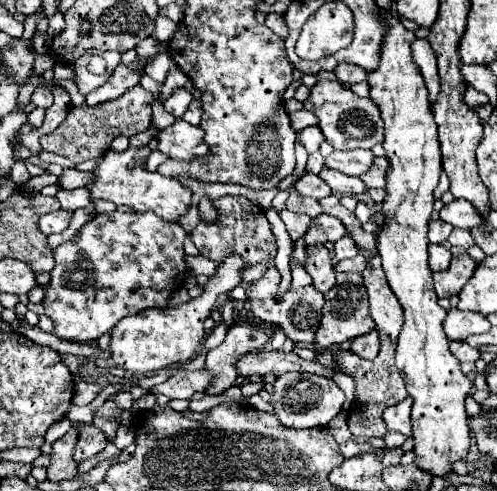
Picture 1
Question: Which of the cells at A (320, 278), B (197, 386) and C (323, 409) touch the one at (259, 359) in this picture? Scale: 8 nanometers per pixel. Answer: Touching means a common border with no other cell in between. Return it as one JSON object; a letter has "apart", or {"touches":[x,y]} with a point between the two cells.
{"A":"apart","B":"apart","C":{"touches":[305,372]}}

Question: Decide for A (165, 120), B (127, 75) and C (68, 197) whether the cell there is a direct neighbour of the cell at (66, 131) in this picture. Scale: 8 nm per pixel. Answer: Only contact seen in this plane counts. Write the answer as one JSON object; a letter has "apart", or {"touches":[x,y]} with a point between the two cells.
{"A":{"touches":[151,111]},"B":{"touches":[113,98]},"C":"apart"}

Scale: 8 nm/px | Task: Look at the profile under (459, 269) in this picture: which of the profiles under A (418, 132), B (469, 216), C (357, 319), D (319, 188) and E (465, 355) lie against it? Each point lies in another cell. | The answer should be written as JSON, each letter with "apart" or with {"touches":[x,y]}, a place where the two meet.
{"A":{"touches":[433,285]},"B":"apart","C":"apart","D":"apart","E":"apart"}

